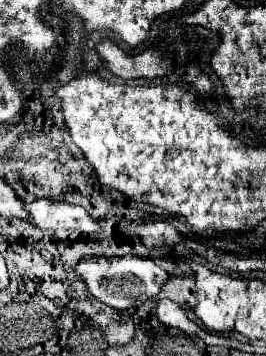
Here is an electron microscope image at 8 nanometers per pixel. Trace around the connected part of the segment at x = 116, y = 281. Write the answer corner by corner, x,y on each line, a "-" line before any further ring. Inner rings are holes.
126,254
126,256
88,256
88,258
78,260
76,274
84,280
90,296
94,296
102,304
118,308
118,310
134,308
138,304
138,300
146,302
148,298
156,296
160,292
162,282
170,276
164,268
156,266
152,258
136,256
136,254

